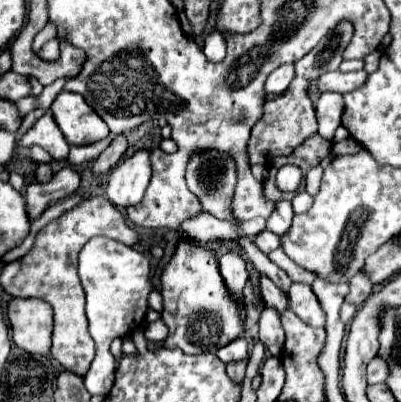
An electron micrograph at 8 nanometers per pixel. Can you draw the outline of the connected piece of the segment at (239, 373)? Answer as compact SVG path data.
M248 357L242 361L231 362L227 365L226 372L228 373L228 376L232 379L232 381L242 384L245 377L247 363Z

